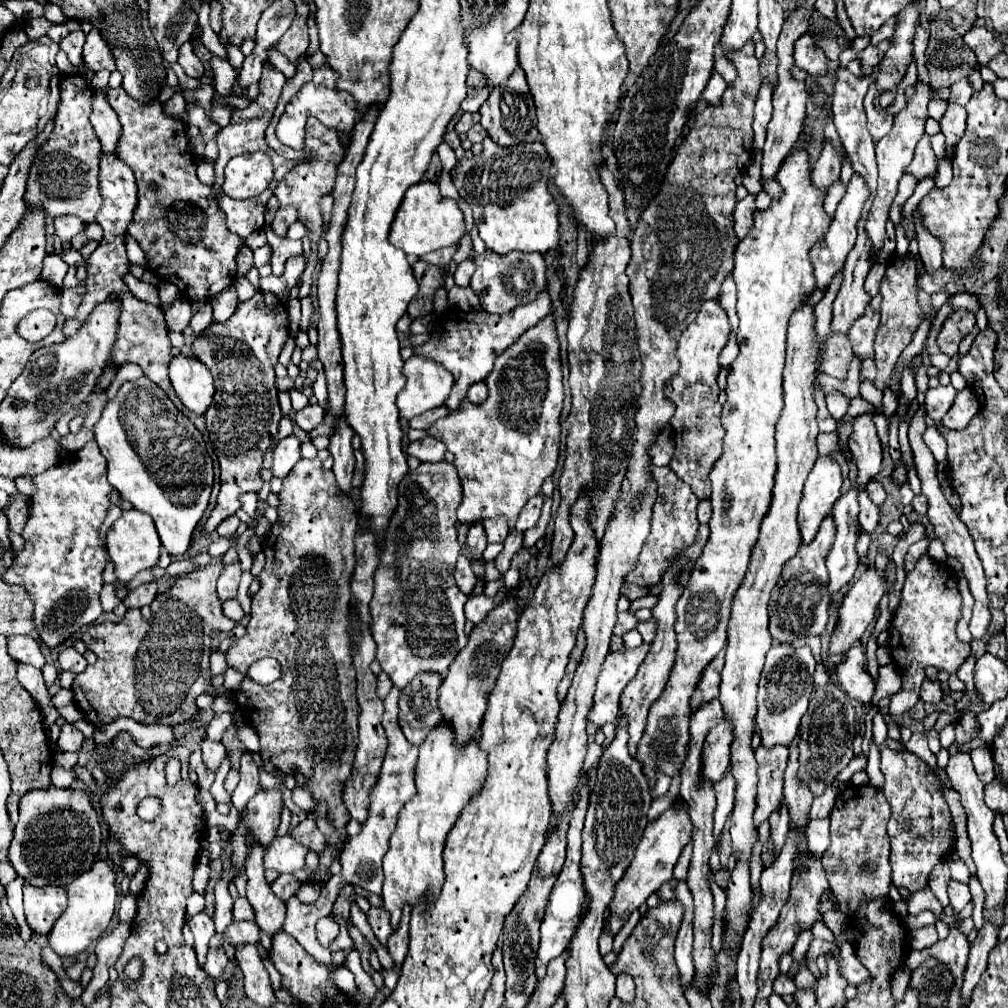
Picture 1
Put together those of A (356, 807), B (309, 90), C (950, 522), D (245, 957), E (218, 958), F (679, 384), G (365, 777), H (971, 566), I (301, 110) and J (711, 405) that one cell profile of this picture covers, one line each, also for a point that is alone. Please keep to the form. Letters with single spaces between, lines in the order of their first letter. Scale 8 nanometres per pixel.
A G
B I
C H
D
E
F J

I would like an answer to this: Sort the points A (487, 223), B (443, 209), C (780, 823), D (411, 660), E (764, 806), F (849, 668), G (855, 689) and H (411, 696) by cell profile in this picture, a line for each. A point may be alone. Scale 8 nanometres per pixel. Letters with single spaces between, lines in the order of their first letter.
A
B
C
D
E
F G
H

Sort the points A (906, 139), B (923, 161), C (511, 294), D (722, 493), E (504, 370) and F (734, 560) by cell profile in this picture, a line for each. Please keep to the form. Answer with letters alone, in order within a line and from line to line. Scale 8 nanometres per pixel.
A
B
C
D F
E

